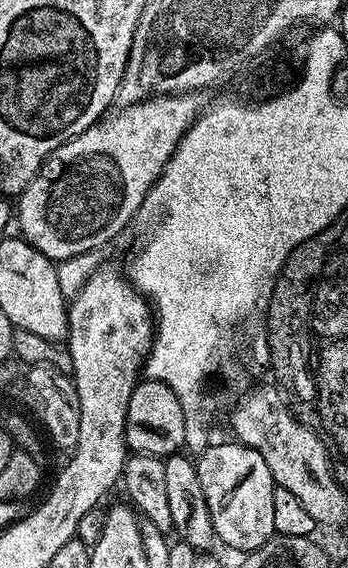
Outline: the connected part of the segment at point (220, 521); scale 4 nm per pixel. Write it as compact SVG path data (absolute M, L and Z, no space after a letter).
M237 440L229 441L215 441L202 454L197 455L200 488L204 488L204 500L212 516L215 539L234 550L249 552L260 548L275 535L272 496L276 483L260 452L243 446Z

